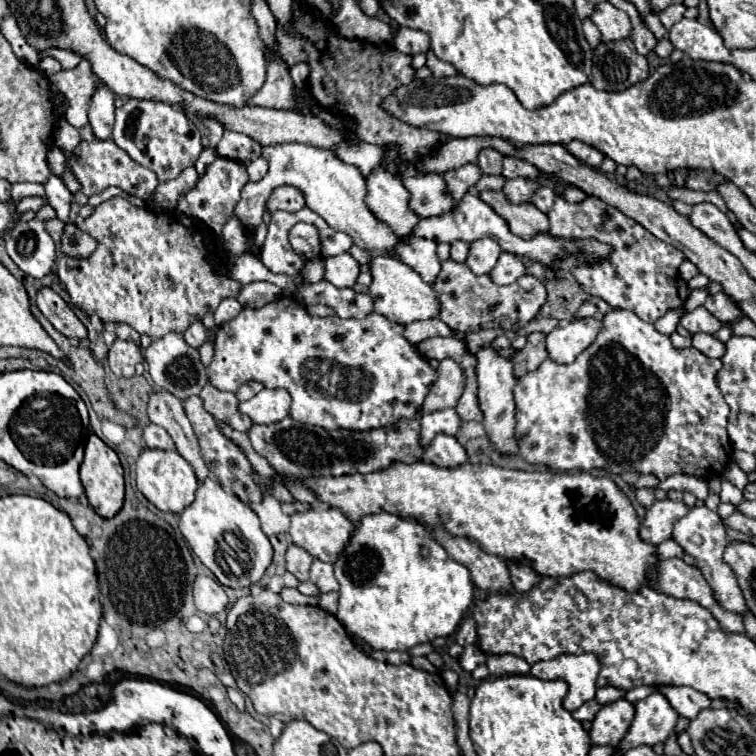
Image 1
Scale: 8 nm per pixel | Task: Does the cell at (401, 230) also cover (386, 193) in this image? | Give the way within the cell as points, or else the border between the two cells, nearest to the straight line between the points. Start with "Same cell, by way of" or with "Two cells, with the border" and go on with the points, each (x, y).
Same cell, by way of (399, 212)

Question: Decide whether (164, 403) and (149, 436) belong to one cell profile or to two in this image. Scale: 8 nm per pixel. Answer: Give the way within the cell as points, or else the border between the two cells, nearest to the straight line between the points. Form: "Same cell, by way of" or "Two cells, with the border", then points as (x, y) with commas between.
Two cells, with the border (148, 422), (162, 426), (174, 441), (175, 449)

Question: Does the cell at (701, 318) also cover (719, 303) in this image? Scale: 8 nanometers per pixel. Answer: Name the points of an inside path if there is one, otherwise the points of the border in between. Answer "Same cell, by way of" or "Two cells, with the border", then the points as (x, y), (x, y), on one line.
Two cells, with the border (704, 305), (708, 312), (711, 312), (714, 316), (718, 317), (718, 320), (721, 320), (722, 322), (735, 323)

